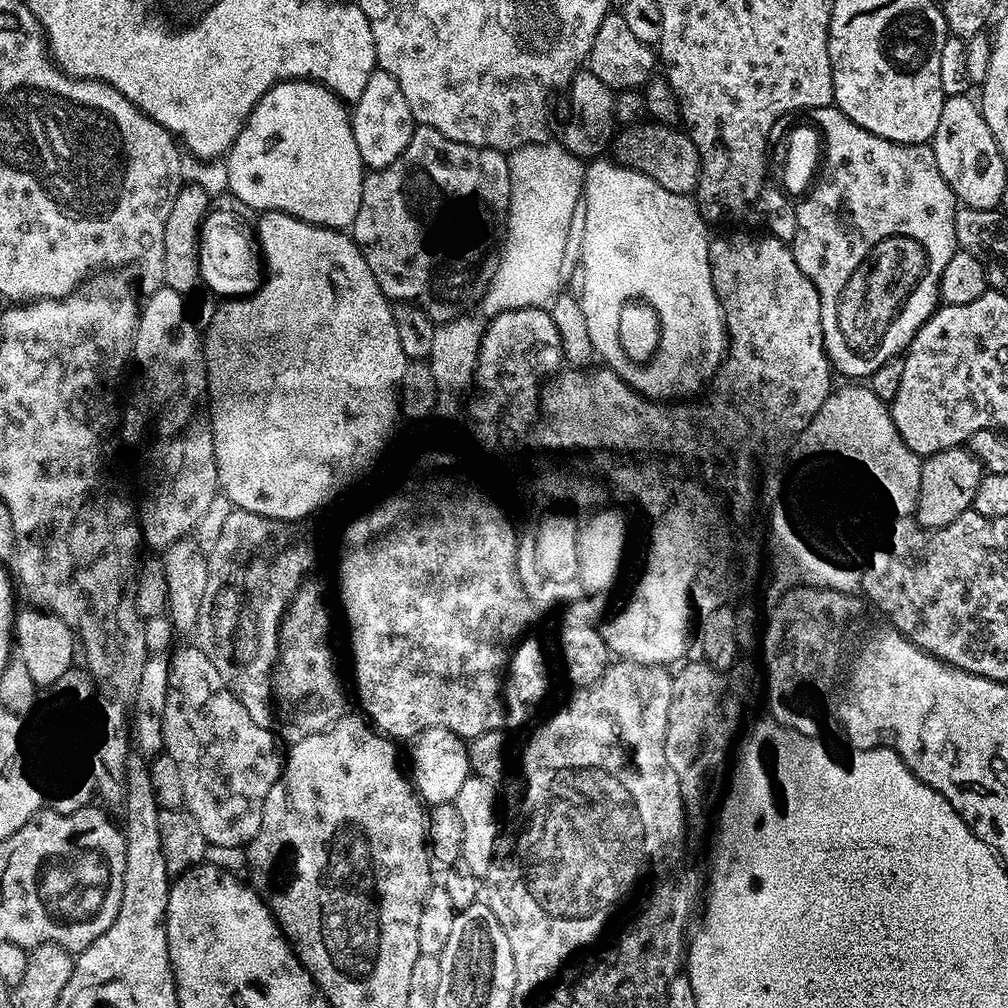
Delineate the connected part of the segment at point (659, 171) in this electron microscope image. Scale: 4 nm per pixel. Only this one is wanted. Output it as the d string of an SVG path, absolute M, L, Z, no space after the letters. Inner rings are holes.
M641 122L624 126L615 133L614 148L615 144L615 163L623 164L626 168L633 168L654 178L654 182L666 186L666 190L674 194L686 196L695 193L696 184L700 180L698 150L687 132L679 127L655 122Z

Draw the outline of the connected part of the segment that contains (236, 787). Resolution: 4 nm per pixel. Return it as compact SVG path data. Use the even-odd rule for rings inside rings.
M198 646L192 648L180 648L176 653L173 651L168 665L168 689L166 690L166 710L162 714L162 730L164 731L163 751L170 758L174 758L174 766L178 766L178 778L182 778L182 790L184 791L183 807L198 822L198 830L202 830L205 845L214 846L238 846L244 848L258 834L258 826L262 826L262 806L266 802L266 794L270 794L270 786L280 777L282 771L282 748L276 741L275 731L272 728L263 728L250 718L246 706L226 686L222 674L218 674L218 666L210 662L207 654Z

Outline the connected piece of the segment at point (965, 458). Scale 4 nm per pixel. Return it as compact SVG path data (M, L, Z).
M964 446L935 452L923 461L920 469L920 498L916 502L915 519L924 528L950 526L962 513L969 511L982 479L982 465L976 455Z

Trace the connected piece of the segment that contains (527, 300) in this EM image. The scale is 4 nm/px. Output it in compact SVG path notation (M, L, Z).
M558 142L527 144L511 153L510 206L508 222L504 229L504 239L500 249L500 261L494 270L494 278L488 284L484 297L480 299L479 311L491 318L499 312L519 308L546 308L551 310L562 291L561 261L565 253L567 234L573 231L572 219L577 219L578 205L584 195L585 165L581 157L567 152Z

